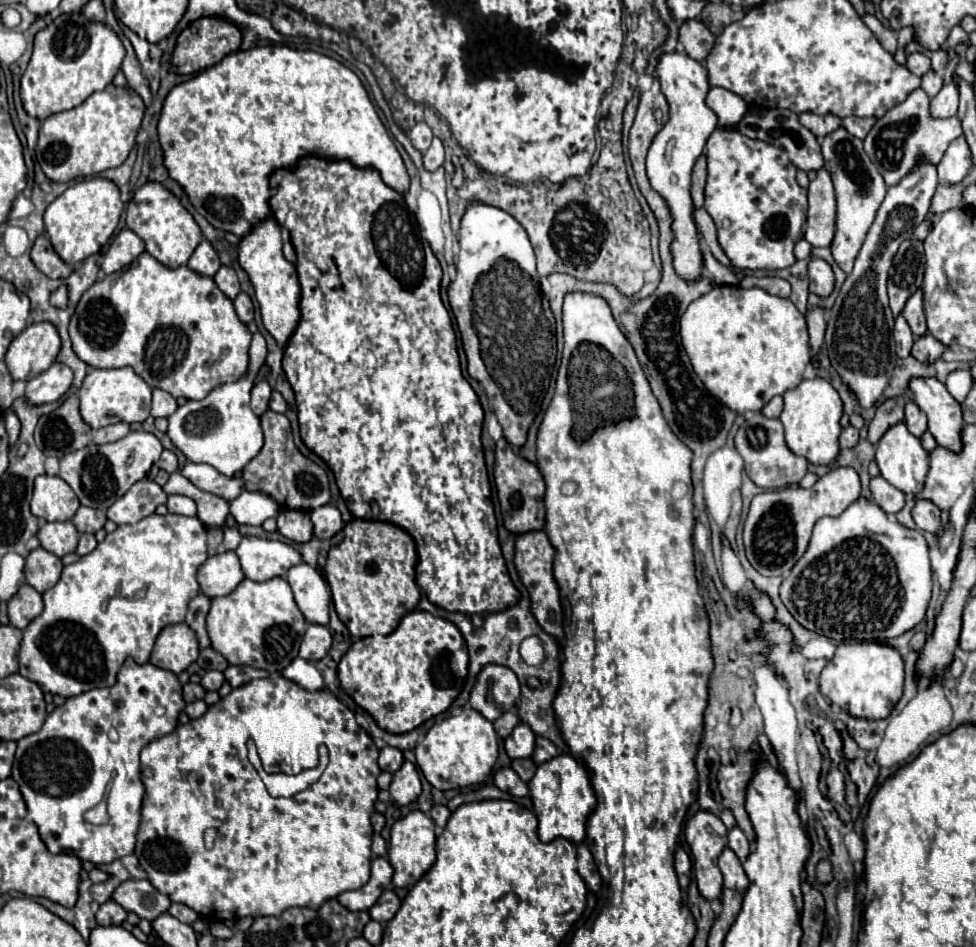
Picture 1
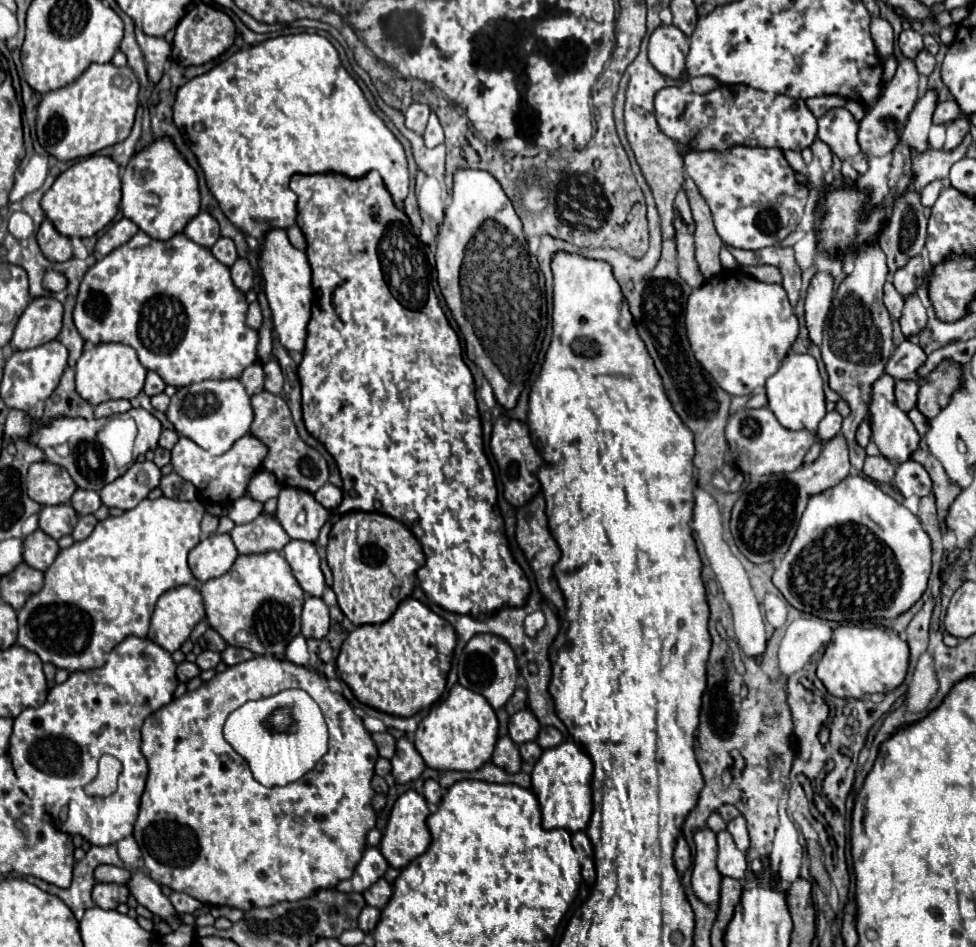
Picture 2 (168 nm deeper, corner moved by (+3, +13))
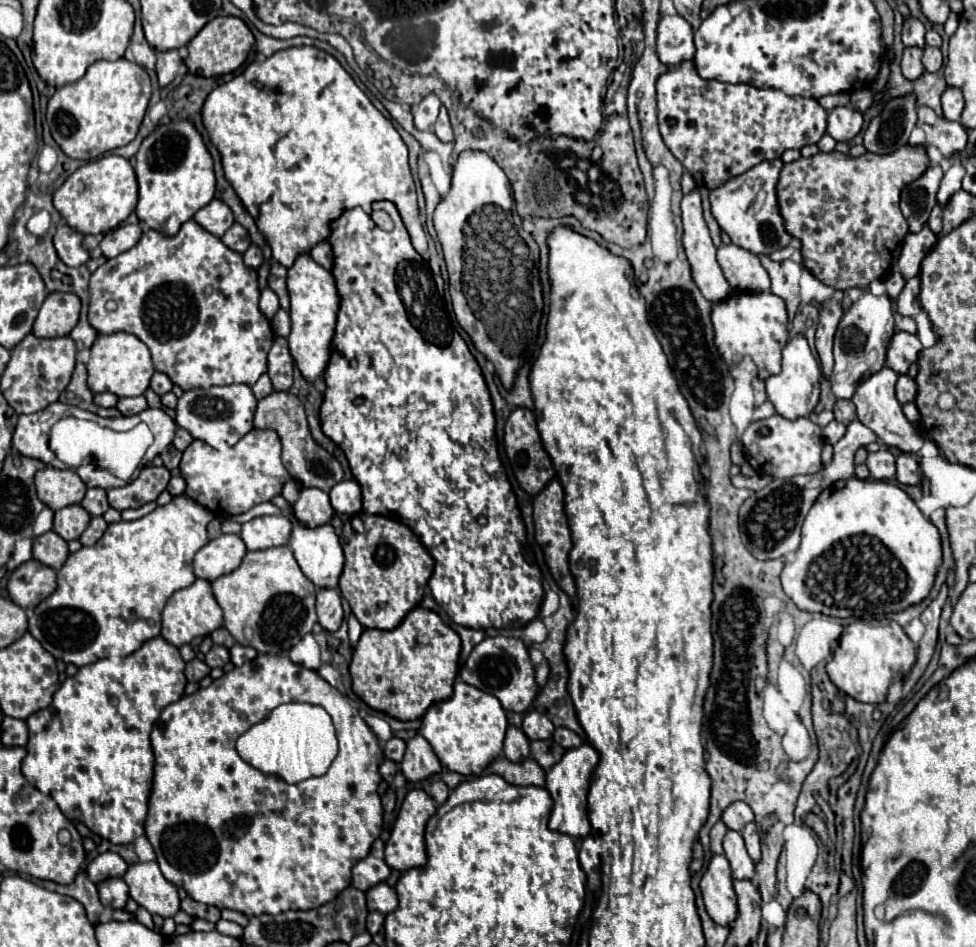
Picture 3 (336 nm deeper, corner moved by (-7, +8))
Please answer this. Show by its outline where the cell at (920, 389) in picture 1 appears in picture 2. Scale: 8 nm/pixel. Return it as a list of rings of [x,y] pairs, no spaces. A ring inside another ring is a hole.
[[[904,340],[900,346],[896,346],[892,360],[888,362],[886,372],[894,378],[894,380],[914,380],[914,382],[922,382],[918,376],[918,368],[924,366],[926,362],[926,354],[920,346],[912,344],[910,340]]]

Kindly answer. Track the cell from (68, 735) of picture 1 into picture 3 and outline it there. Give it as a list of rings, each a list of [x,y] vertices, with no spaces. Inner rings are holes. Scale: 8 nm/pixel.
[[[162,637],[146,641],[138,651],[120,661],[100,659],[84,665],[76,675],[68,677],[54,693],[52,703],[26,719],[32,733],[28,739],[28,755],[22,761],[26,779],[48,791],[68,819],[82,821],[90,831],[120,845],[132,843],[144,835],[144,819],[148,811],[148,797],[154,773],[154,755],[150,747],[150,731],[162,709],[184,695],[186,677],[182,671],[182,657],[174,645]]]

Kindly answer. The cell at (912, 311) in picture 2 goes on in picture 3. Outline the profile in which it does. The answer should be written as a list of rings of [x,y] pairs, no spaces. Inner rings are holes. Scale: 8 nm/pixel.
[[[918,277],[908,279],[902,293],[896,299],[896,311],[902,315],[908,315],[908,317],[918,313],[922,309],[920,301],[918,301],[918,293],[920,293],[920,279]]]

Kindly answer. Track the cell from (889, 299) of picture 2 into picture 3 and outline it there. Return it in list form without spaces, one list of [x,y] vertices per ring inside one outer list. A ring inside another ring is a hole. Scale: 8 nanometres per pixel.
[[[894,271],[894,273],[890,273],[890,277],[884,281],[884,285],[886,285],[886,291],[890,293],[890,297],[896,301],[898,299],[898,293],[902,291],[902,287],[904,287],[904,277],[902,277],[902,273],[898,273],[898,271]]]

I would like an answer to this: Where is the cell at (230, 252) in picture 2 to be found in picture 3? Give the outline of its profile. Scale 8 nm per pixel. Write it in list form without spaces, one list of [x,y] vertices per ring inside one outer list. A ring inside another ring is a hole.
[[[234,223],[234,225],[224,233],[222,241],[224,241],[224,245],[228,245],[230,249],[234,249],[234,251],[238,251],[238,253],[244,253],[244,251],[248,249],[248,245],[250,245],[250,235],[248,235],[248,231],[246,231],[240,223]]]

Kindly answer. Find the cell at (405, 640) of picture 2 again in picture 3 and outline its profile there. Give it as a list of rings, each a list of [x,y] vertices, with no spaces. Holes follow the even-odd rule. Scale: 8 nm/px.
[[[416,607],[392,631],[362,631],[350,663],[352,689],[372,709],[400,721],[414,721],[420,719],[432,703],[450,697],[458,675],[458,657],[458,635],[444,625],[434,611]]]

